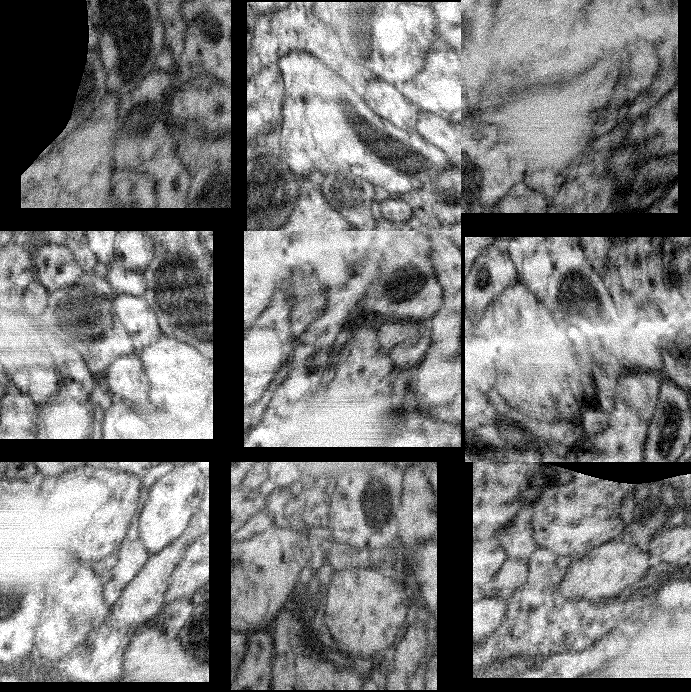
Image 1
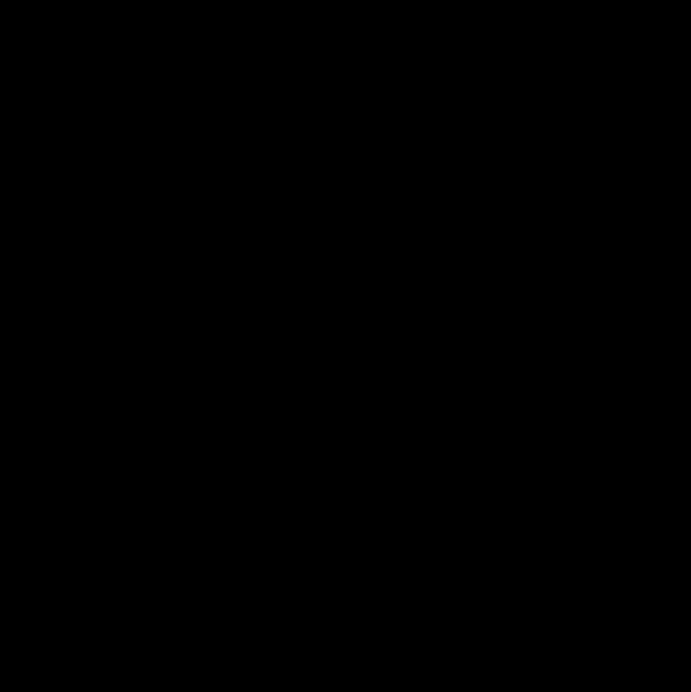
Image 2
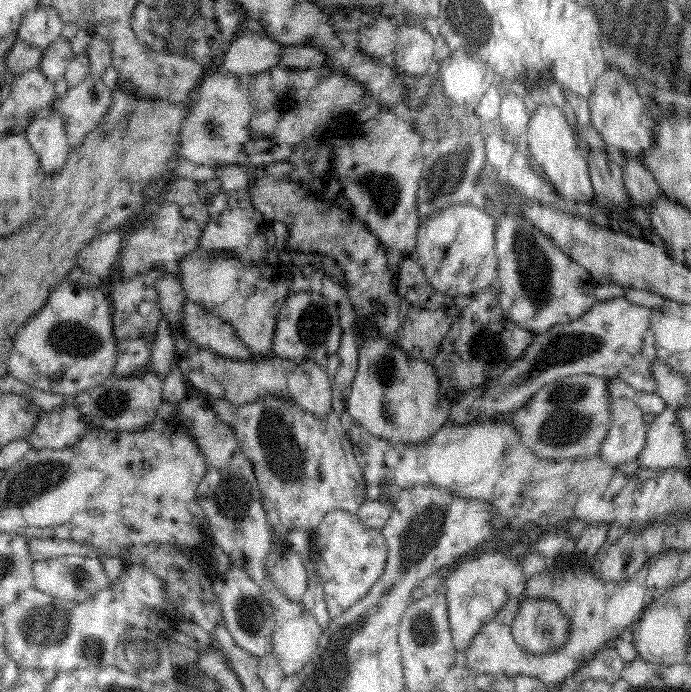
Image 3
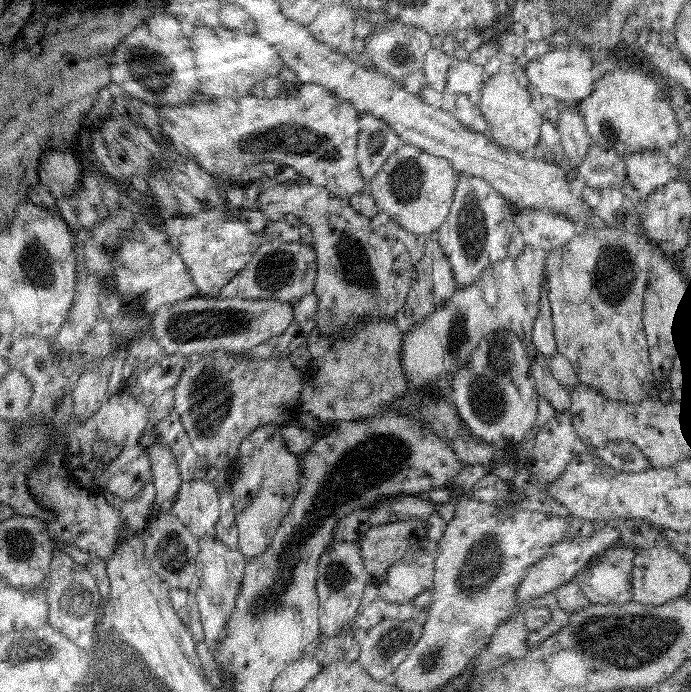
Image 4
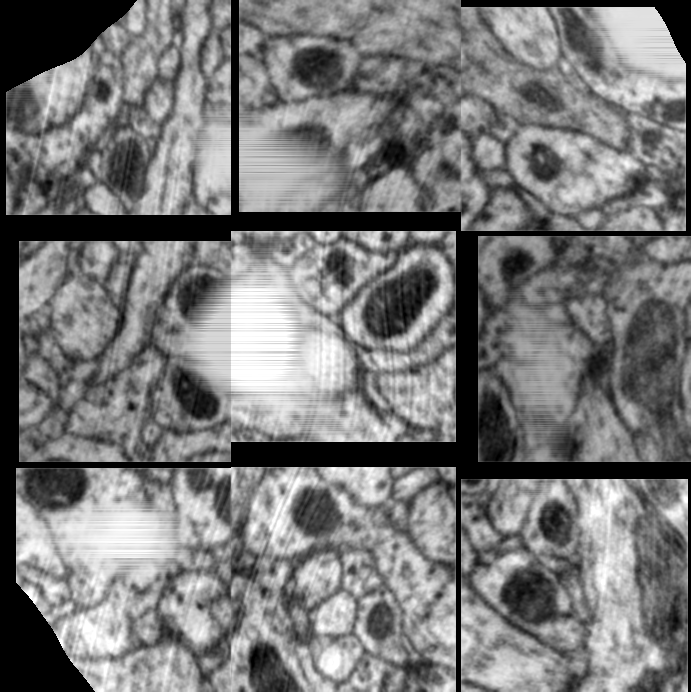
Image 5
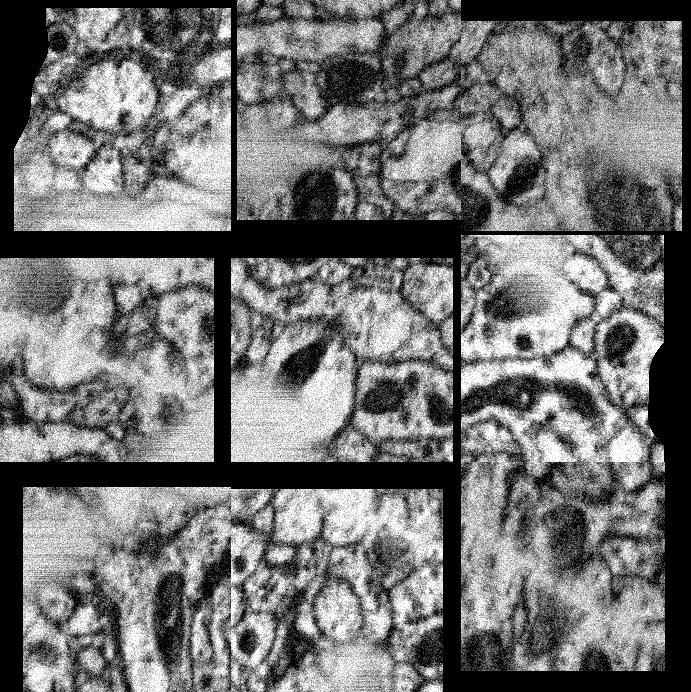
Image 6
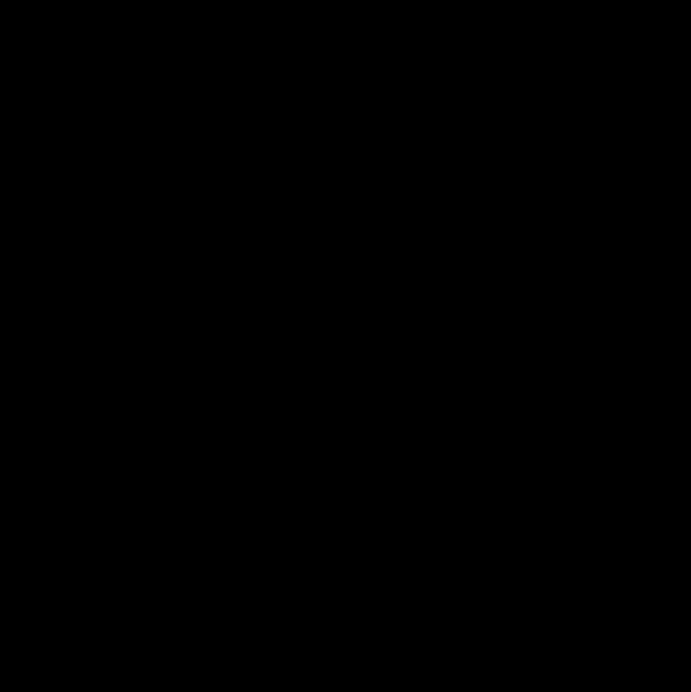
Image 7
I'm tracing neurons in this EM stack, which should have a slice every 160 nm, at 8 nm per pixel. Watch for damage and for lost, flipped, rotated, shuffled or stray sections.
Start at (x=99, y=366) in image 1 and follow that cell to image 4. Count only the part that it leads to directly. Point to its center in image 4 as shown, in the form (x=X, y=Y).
(x=5, y=28)

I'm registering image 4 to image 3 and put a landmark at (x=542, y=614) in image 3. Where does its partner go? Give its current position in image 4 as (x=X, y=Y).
(x=473, y=554)

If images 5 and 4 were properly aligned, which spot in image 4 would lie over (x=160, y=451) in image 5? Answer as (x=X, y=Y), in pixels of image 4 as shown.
(x=522, y=294)

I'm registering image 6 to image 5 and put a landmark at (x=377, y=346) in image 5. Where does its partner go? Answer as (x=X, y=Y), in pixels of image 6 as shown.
(x=372, y=413)

